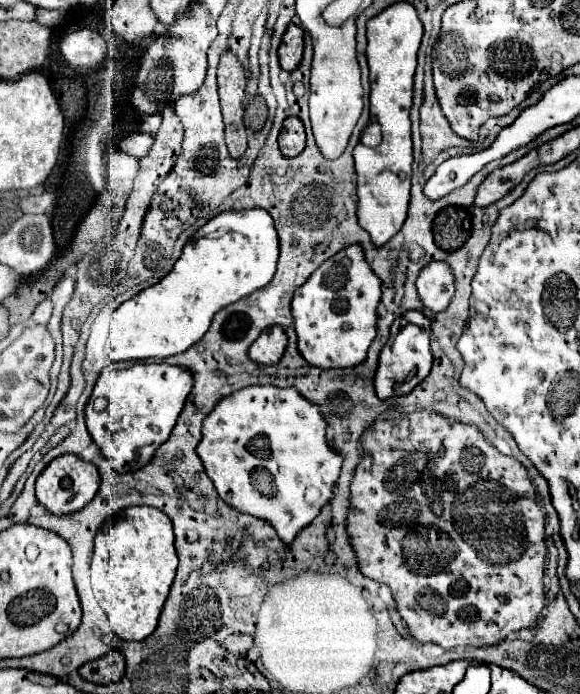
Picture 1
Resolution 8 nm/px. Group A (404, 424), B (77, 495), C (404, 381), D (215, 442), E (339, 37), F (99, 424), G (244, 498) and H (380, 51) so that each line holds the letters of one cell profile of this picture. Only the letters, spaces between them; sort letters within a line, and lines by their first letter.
A
B
C
D G
E
F
H

